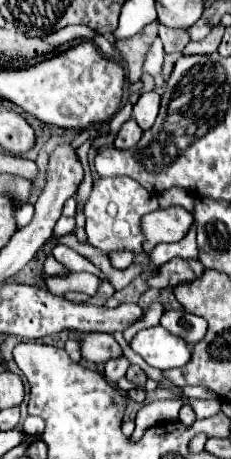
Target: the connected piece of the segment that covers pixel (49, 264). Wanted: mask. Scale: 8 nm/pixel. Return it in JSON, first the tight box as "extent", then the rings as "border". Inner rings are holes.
{"extent":[42,257,70,279],"border":[[[50,257],[50,259],[46,259],[44,261],[44,267],[42,267],[42,277],[46,279],[46,277],[54,277],[54,275],[68,275],[70,271],[66,269],[66,267],[62,267],[54,257]]]}

